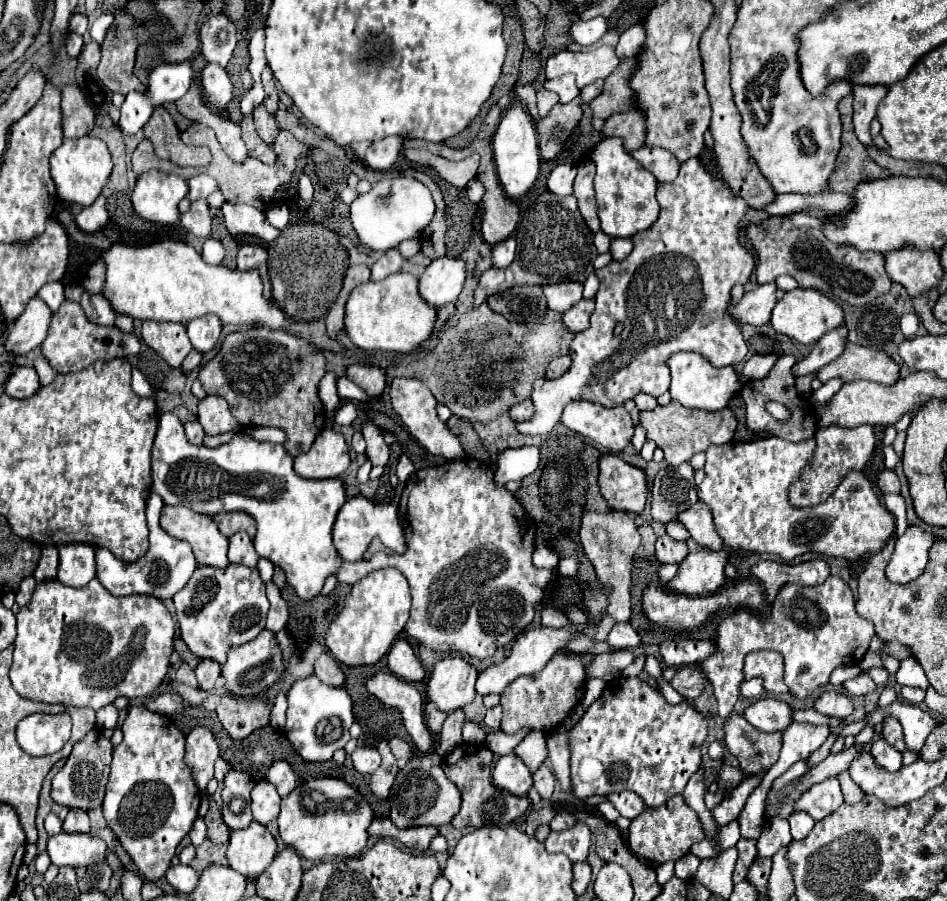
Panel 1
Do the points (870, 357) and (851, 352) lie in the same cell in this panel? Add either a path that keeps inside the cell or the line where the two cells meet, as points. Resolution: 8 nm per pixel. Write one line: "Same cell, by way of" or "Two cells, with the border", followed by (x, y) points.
Same cell, by way of (861, 353)

